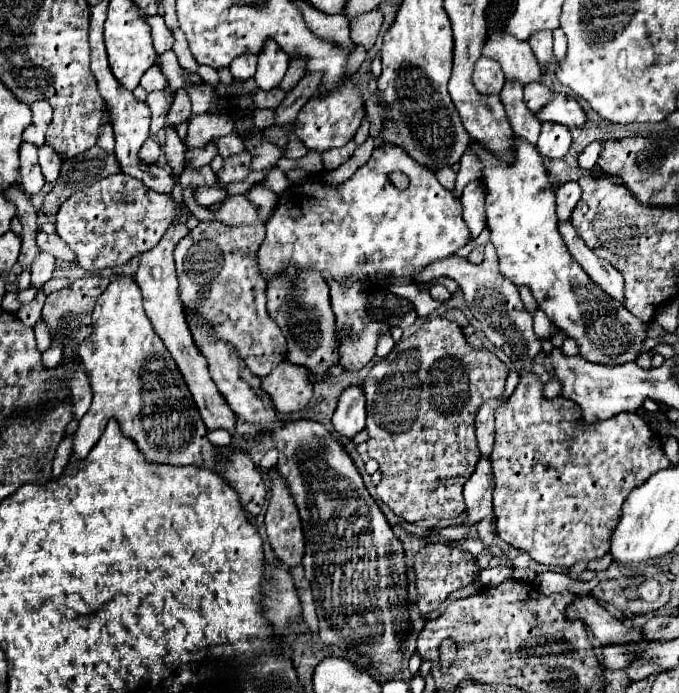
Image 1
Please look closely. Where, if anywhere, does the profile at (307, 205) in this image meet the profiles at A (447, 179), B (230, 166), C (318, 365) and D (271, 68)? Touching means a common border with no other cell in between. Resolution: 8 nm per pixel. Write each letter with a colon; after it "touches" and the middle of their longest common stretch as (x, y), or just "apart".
A: touches (440, 182)
B: apart
C: touches (314, 272)
D: apart

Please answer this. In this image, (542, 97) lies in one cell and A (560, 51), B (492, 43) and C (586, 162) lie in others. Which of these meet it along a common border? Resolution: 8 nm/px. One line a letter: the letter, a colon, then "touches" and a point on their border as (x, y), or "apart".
A: apart
B: touches (532, 82)
C: apart

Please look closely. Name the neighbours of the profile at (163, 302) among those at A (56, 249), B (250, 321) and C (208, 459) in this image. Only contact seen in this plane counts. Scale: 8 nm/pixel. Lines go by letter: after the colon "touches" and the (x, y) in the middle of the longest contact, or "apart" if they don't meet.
A: apart
B: touches (176, 276)
C: touches (170, 354)

